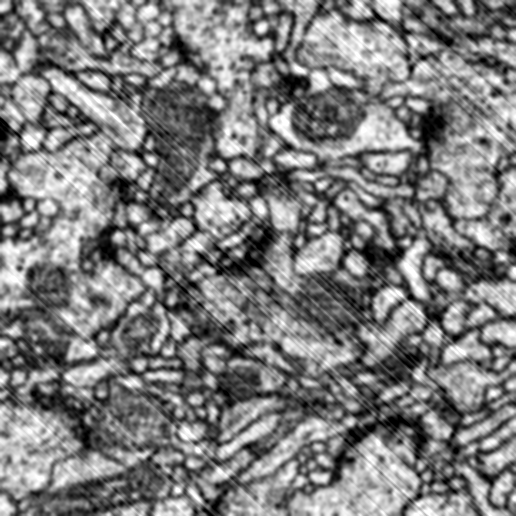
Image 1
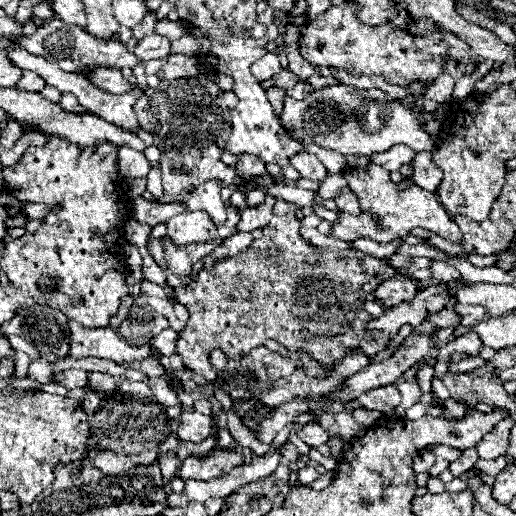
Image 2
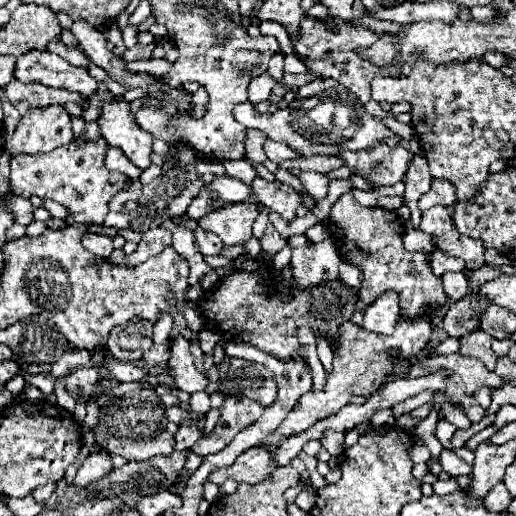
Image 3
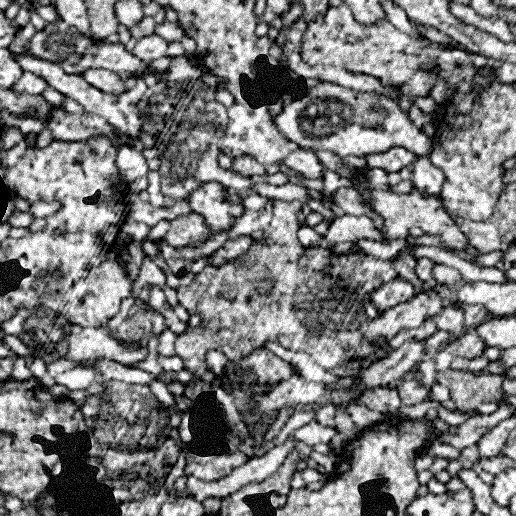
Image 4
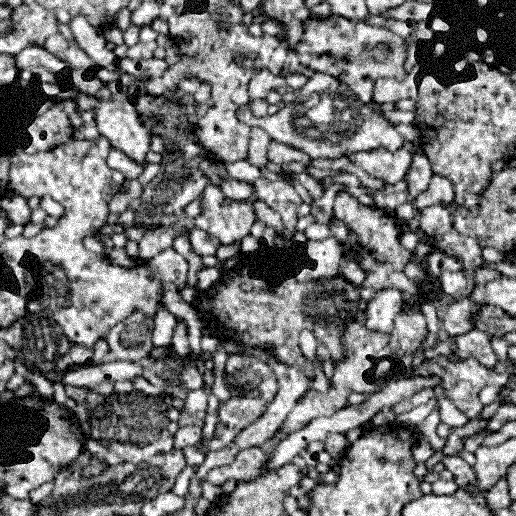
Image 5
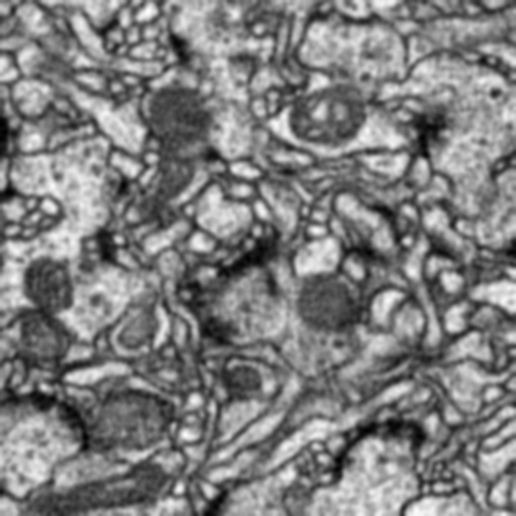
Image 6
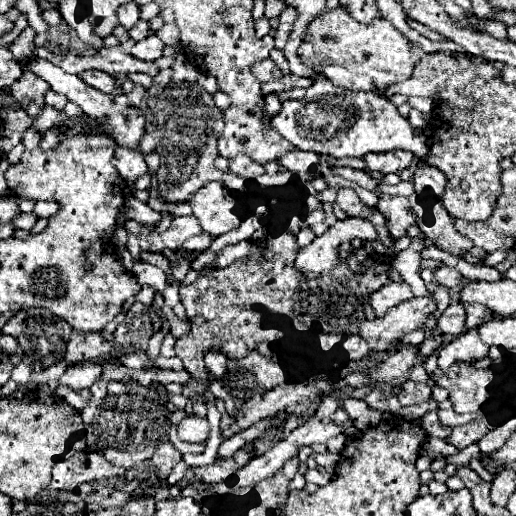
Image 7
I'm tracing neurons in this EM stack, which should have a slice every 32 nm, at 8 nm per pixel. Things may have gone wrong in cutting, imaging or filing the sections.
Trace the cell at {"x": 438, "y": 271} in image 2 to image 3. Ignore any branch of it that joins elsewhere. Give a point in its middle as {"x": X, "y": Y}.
{"x": 456, "y": 285}

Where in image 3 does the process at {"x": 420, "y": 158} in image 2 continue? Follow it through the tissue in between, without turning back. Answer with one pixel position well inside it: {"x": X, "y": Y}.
{"x": 442, "y": 192}

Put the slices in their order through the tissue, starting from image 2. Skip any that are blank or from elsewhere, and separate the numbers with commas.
2, 4, 7, 1, 6, 5, 3

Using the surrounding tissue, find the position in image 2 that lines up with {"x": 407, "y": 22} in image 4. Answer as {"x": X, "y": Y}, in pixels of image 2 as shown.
{"x": 407, "y": 22}

